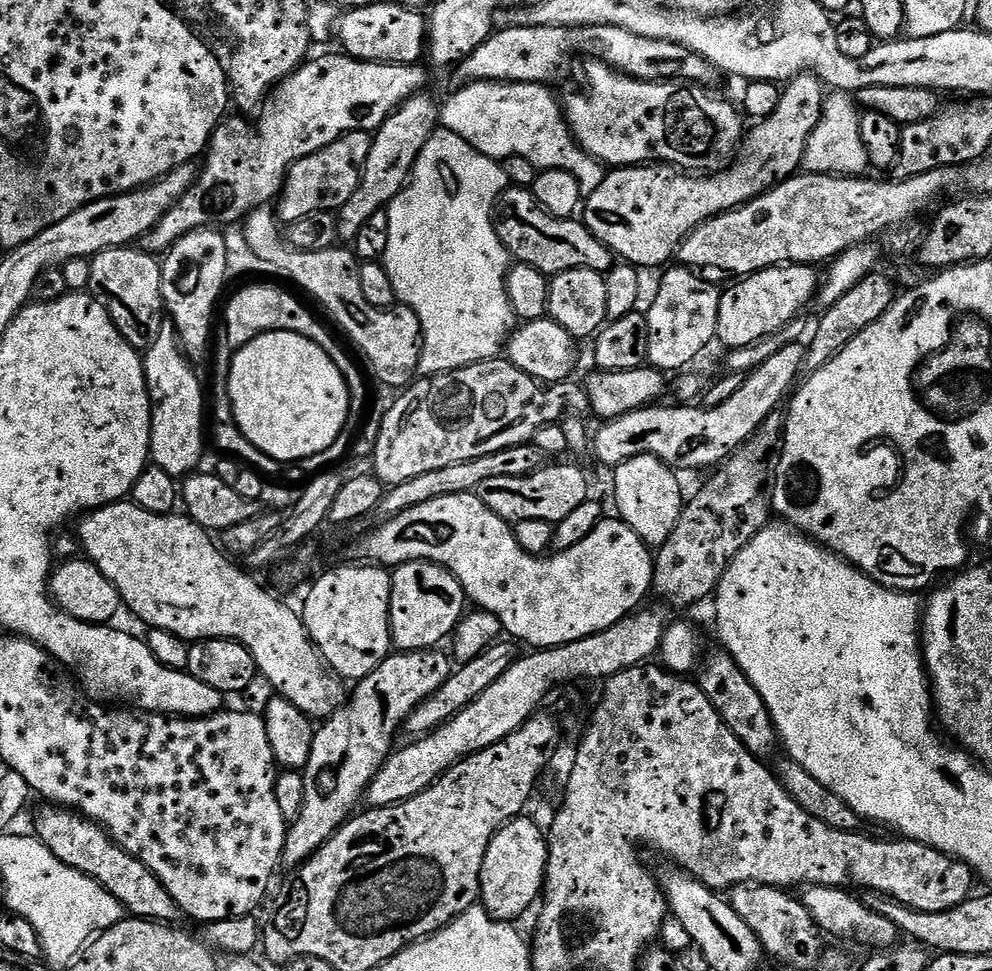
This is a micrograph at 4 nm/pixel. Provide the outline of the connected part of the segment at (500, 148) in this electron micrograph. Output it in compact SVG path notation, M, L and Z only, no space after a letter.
M477 80L465 83L440 108L439 123L448 128L458 138L466 138L474 150L486 154L491 160L503 161L511 156L526 158L537 170L566 170L578 178L581 197L587 198L602 186L606 175L605 165L595 160L589 152L577 144L568 127L561 101L551 96L549 89L542 84L505 84L494 80Z

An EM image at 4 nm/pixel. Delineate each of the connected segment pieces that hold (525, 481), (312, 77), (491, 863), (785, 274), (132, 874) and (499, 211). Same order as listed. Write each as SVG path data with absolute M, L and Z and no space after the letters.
M552 462L547 466L541 466L529 476L516 478L490 478L487 482L482 482L478 486L475 495L498 518L508 521L509 524L515 525L518 522L530 522L530 518L538 518L542 522L555 526L562 522L562 518L567 518L573 510L578 510L582 502L590 499L588 492L588 476L576 464L560 464L564 462Z
M320 56L309 59L300 65L291 76L276 85L270 99L259 109L260 121L256 124L256 132L244 120L225 119L215 132L206 149L204 172L197 175L189 186L188 193L171 208L146 237L147 251L153 254L167 253L178 238L190 234L190 230L202 230L225 226L239 225L255 208L261 208L279 197L288 170L302 158L330 146L351 132L375 133L376 129L390 118L412 96L419 96L425 91L424 83L428 76L420 64L379 64L355 60L352 56Z
M524 819L509 820L496 831L482 862L479 903L495 920L516 922L544 891L544 871L548 868L546 832L534 821Z
M785 264L774 268L764 268L760 272L753 272L735 281L733 288L724 288L718 306L718 326L716 327L716 340L725 344L725 349L750 346L759 340L765 340L776 332L781 332L787 324L801 315L800 311L807 306L818 292L817 269L811 264Z
M44 807L48 808L42 809L36 816L34 834L51 850L54 858L97 880L107 892L118 898L118 902L124 905L133 917L157 922L176 922L176 919L181 919L179 906L174 902L174 898L170 898L162 882L154 878L154 874L142 861L131 856L122 846L118 846L99 824L71 808Z
M509 186L496 199L494 223L498 238L513 261L529 264L545 274L566 270L594 270L607 274L614 267L614 254L579 219L563 220L537 204L527 188Z

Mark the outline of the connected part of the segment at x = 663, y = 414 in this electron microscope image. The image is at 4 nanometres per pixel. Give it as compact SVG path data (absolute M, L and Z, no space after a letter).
M800 342L788 344L778 350L778 354L766 358L762 366L747 373L742 386L738 386L738 391L731 398L726 398L722 406L649 406L635 408L633 412L622 414L617 420L603 421L592 440L592 448L596 451L597 458L609 466L630 458L653 456L673 470L715 469L762 427L766 418L777 411L776 407L780 403L780 407L785 403L786 397L793 391L804 372L805 351L805 345Z

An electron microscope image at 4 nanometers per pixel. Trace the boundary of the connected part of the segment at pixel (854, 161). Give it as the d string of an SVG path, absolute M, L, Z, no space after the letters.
M833 91L824 101L824 109L818 118L818 126L810 134L804 151L805 173L813 176L858 176L869 171L866 146L862 142L862 112L857 101L847 92Z

